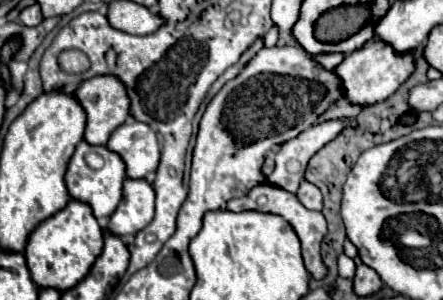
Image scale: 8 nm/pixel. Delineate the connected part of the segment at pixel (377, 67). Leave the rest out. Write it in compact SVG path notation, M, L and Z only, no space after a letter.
M375 39L375 41L369 41L367 45L363 45L363 49L357 49L351 55L347 55L345 61L339 67L335 67L335 73L343 79L345 97L351 103L359 103L359 105L367 107L367 105L375 105L375 103L387 99L391 93L395 93L399 89L399 85L403 85L407 81L407 77L413 73L413 69L415 69L413 53L397 53L389 43Z

